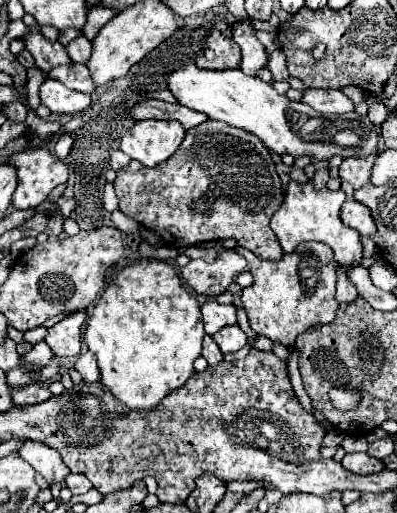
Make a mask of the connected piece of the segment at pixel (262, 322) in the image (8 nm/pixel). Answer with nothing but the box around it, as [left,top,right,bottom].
[237,241,339,346]

